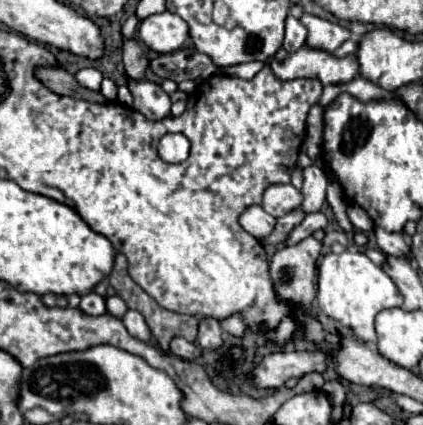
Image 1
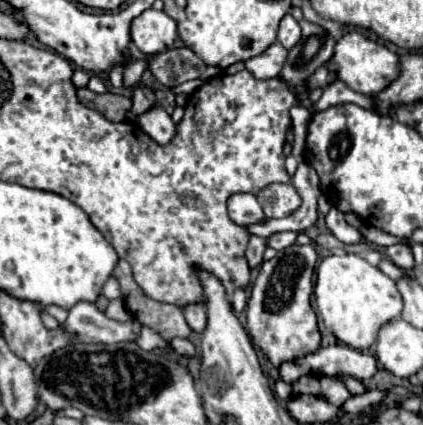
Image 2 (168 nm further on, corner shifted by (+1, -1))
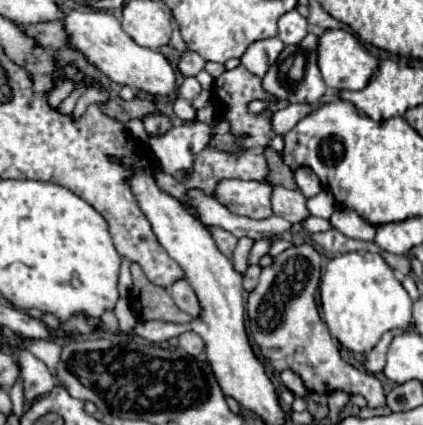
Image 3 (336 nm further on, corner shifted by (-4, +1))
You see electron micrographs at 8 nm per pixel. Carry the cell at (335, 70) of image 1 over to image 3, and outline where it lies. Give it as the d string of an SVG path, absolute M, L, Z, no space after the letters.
M275 36L275 38L267 38L267 40L259 40L259 42L253 42L243 58L241 58L241 64L257 74L257 76L265 76L265 72L275 64L275 60L279 58L281 50L285 48L285 44Z

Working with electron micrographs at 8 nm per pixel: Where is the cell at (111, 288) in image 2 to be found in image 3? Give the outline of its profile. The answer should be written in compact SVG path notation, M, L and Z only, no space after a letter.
M123 258L123 264L121 264L121 274L119 274L119 296L121 296L121 298L127 298L127 296L129 296L129 290L131 290L129 260L127 260L127 258Z

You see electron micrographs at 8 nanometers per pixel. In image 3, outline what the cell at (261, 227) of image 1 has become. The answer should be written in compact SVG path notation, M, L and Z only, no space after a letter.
M223 180L215 190L215 198L233 214L247 218L269 218L271 212L271 184L247 180Z

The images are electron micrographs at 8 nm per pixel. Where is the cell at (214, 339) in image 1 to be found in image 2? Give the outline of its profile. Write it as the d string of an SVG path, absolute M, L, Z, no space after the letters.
M200 302L186 304L186 306L182 306L182 312L184 312L188 326L194 332L202 332L206 328L206 308L204 308L204 304L200 304Z

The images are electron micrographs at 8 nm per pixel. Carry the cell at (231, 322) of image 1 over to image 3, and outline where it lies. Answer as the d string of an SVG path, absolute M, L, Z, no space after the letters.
M241 238L235 252L233 252L233 266L239 274L245 274L247 272L247 260L249 260L249 252L251 252L251 246L253 246L253 240L251 238Z

